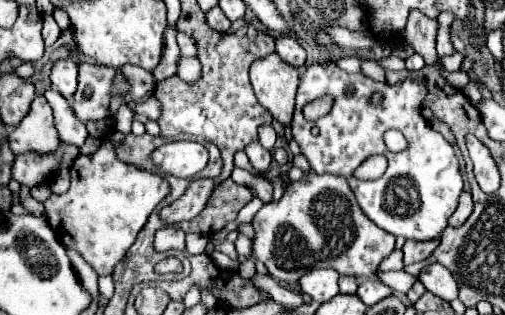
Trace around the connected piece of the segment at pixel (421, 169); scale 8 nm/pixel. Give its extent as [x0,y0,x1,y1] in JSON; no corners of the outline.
[292,62,462,240]

